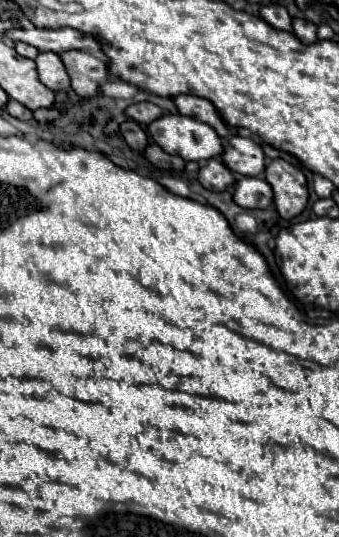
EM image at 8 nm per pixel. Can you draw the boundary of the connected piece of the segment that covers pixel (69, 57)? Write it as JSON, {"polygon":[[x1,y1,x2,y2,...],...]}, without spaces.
{"polygon":[[87,51,61,53,61,59,71,77,71,87,79,97,87,99,101,93,101,85,109,77,109,69,101,59]]}

